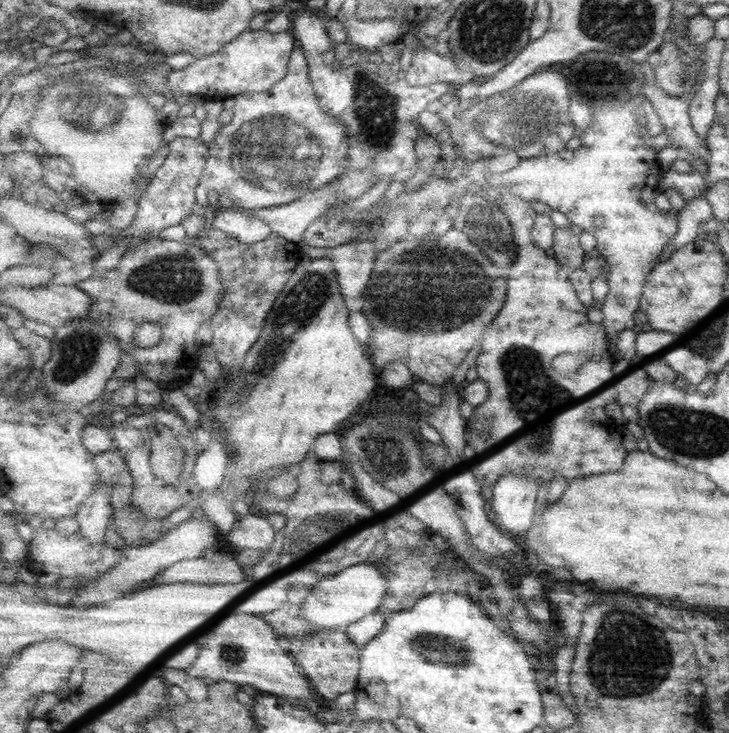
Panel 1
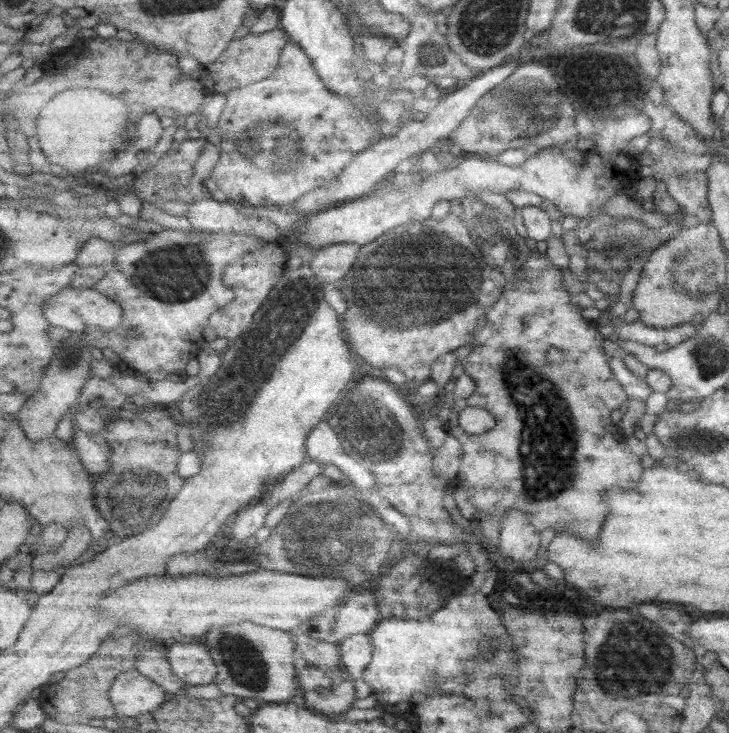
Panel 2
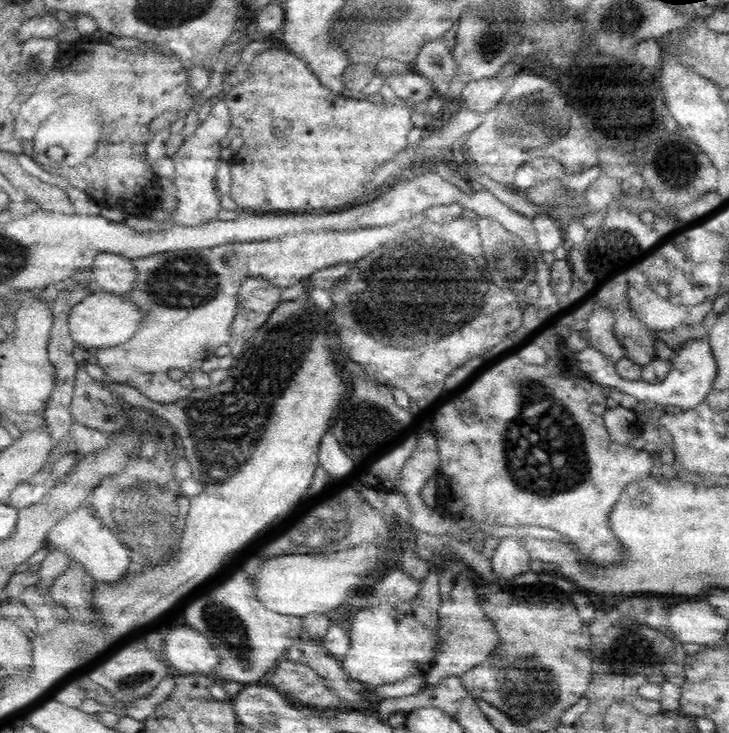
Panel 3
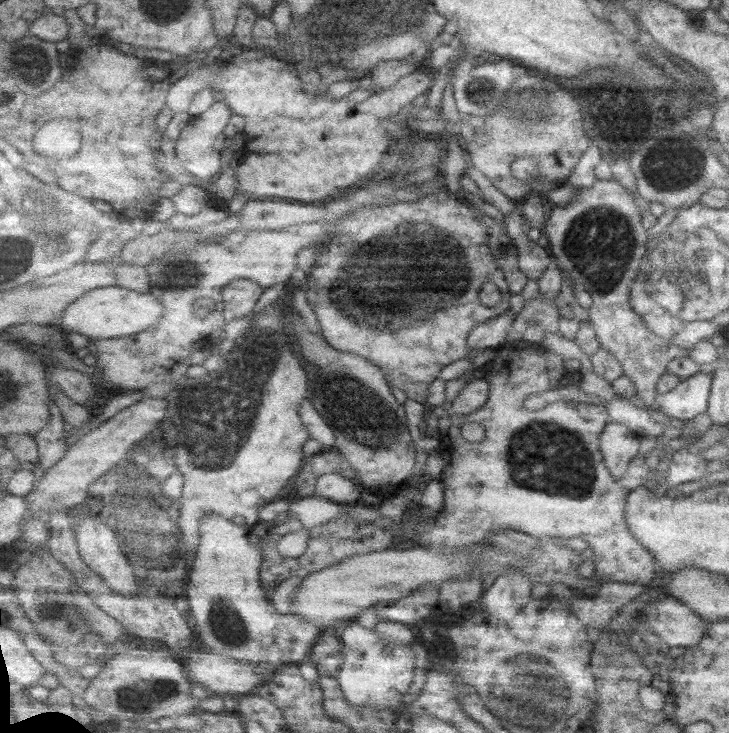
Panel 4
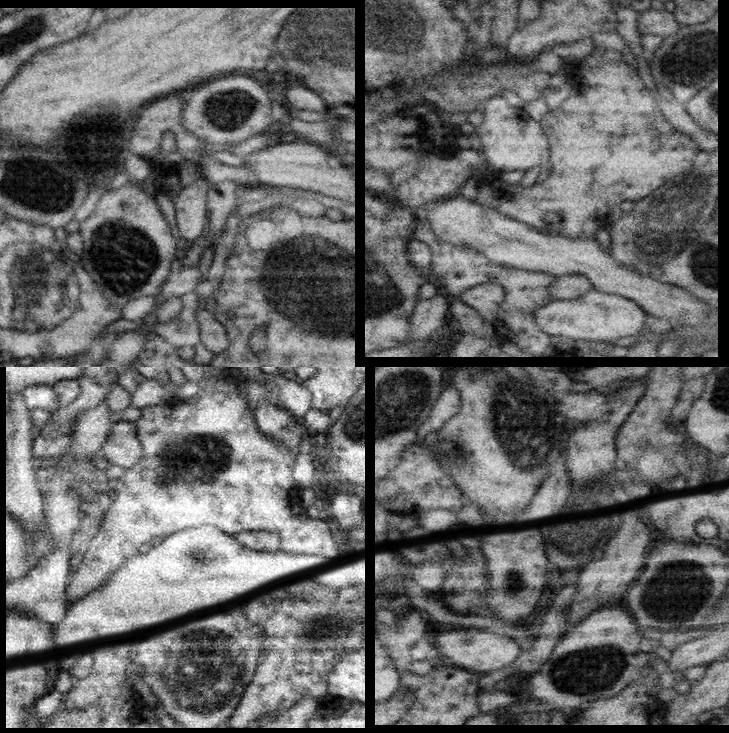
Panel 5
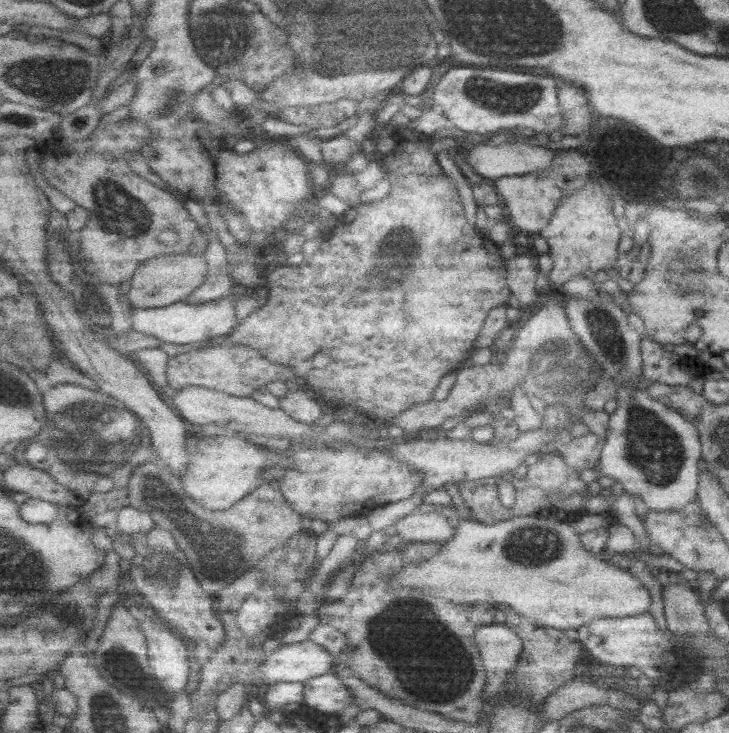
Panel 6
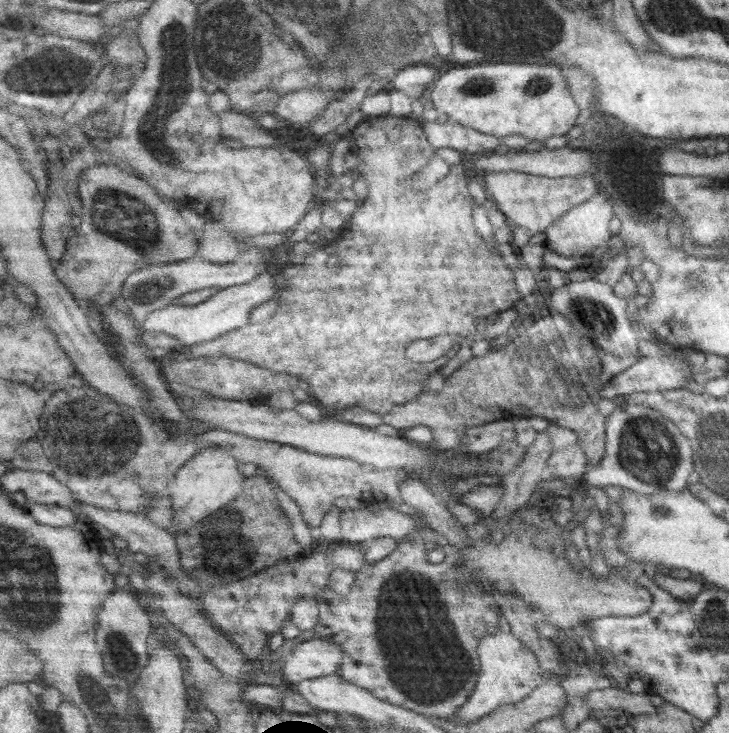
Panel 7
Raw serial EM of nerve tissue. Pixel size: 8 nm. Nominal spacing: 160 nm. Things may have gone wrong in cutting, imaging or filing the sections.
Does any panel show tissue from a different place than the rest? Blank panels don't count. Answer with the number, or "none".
none

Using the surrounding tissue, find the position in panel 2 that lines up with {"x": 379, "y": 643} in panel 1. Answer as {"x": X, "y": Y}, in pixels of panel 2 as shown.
{"x": 387, "y": 654}

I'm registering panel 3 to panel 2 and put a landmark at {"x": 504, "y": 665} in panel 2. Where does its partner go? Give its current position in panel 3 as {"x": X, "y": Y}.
{"x": 499, "y": 658}

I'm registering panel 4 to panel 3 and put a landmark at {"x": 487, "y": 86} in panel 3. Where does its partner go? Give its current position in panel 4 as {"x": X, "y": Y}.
{"x": 480, "y": 76}

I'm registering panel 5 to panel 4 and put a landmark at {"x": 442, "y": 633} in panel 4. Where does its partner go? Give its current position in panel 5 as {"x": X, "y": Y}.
{"x": 288, "y": 611}

